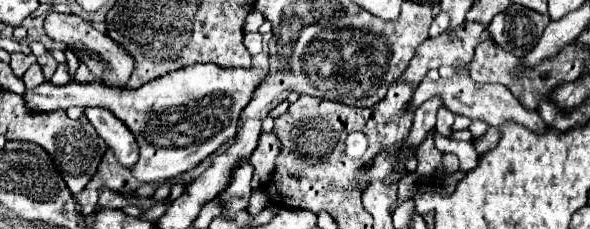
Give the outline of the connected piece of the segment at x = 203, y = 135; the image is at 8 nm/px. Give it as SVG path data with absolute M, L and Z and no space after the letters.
M195 64L177 72L169 72L137 90L105 88L97 82L67 82L55 86L45 82L23 94L29 112L55 112L69 106L101 106L111 110L135 136L139 160L131 174L139 182L163 184L179 174L195 168L203 158L213 154L223 142L235 136L237 118L249 104L259 78L259 68L219 68L215 64Z

